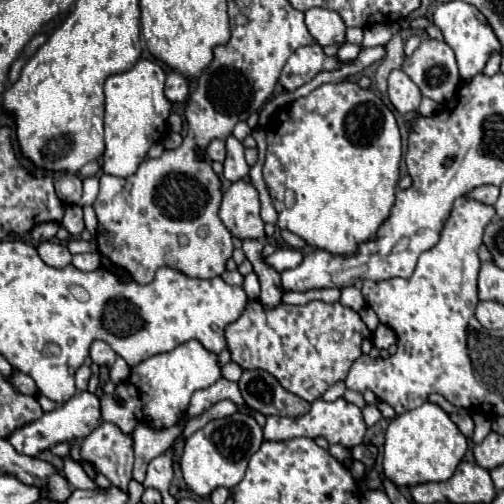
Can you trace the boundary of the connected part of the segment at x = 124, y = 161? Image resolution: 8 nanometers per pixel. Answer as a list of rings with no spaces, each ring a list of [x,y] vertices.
[[[140,58],[130,70],[112,74],[104,82],[106,114],[104,114],[104,138],[106,152],[102,172],[112,176],[132,176],[138,164],[146,158],[150,146],[166,136],[166,120],[170,116],[172,102],[164,94],[166,72],[162,66]]]

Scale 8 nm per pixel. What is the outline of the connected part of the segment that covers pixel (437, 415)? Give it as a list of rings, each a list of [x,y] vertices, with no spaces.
[[[426,400],[422,406],[396,416],[388,424],[384,440],[384,474],[396,486],[444,482],[454,474],[466,448],[468,440],[452,418],[438,404]]]

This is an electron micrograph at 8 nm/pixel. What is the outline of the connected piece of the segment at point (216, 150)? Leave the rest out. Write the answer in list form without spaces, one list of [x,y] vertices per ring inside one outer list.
[[[212,140],[206,148],[206,158],[208,160],[218,160],[222,162],[226,158],[226,150],[224,150],[224,140]]]

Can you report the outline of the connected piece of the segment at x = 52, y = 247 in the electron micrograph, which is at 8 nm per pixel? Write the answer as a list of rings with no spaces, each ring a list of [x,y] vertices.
[[[40,242],[36,246],[40,258],[44,260],[44,264],[52,266],[52,268],[66,268],[72,262],[72,254],[68,252],[68,248],[64,244],[54,244],[54,242]]]

